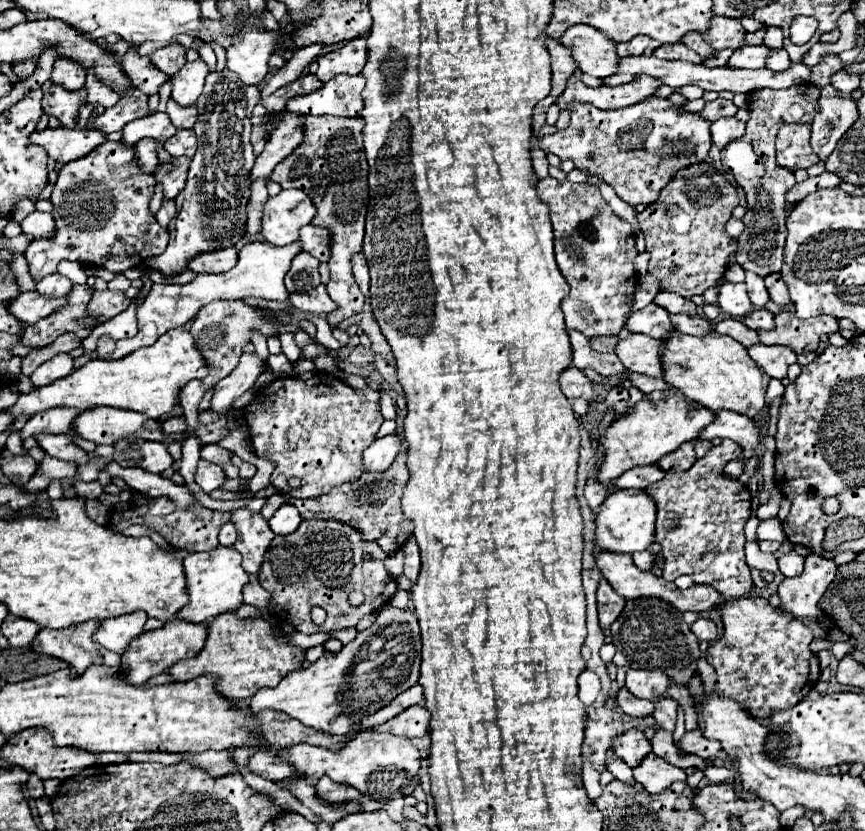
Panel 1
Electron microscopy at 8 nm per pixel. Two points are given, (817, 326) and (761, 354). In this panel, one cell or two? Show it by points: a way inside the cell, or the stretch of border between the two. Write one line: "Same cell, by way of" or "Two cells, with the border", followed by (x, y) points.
Two cells, with the border (760, 344), (768, 346), (787, 345), (787, 347), (790, 347), (793, 351), (795, 351), (795, 353), (798, 354)

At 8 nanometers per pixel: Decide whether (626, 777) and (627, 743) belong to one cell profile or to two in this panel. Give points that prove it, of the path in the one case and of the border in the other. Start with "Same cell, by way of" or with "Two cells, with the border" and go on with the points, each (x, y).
Two cells, with the border (611, 749), (619, 757), (621, 757), (621, 759), (625, 761), (627, 765), (629, 765), (629, 767), (632, 767), (632, 769)

